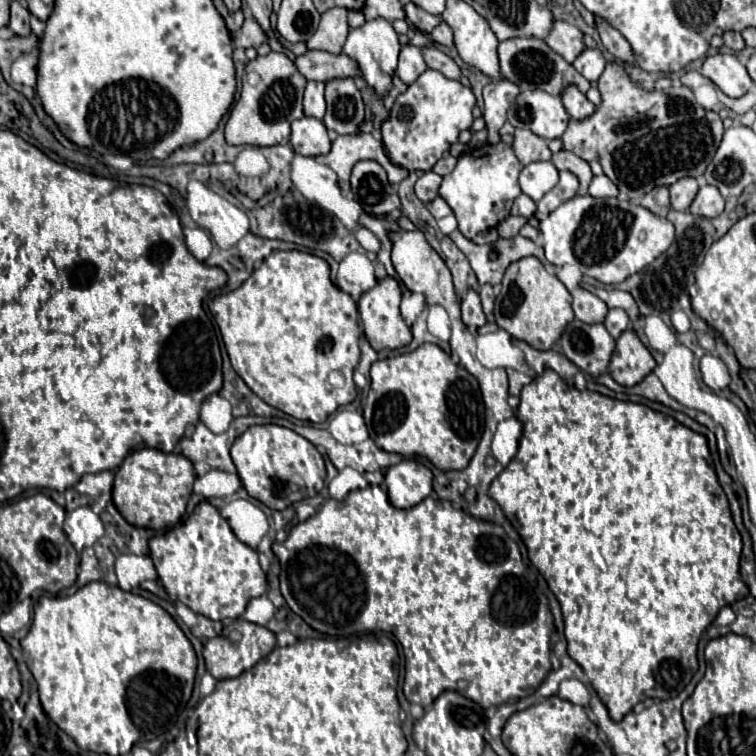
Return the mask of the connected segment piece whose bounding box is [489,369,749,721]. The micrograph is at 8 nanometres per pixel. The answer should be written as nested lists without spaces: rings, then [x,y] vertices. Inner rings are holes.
[[[545,369],[529,385],[521,389],[521,403],[517,407],[517,419],[523,425],[523,435],[519,441],[519,451],[515,459],[493,479],[489,497],[499,503],[505,517],[521,535],[531,563],[549,583],[549,589],[561,603],[567,653],[577,661],[613,721],[621,721],[639,701],[651,699],[671,699],[681,693],[693,673],[697,671],[697,643],[707,625],[711,625],[721,607],[735,603],[749,593],[747,585],[739,575],[741,557],[741,535],[733,525],[731,509],[725,491],[721,489],[715,469],[709,459],[707,439],[701,433],[691,431],[669,415],[653,411],[647,405],[611,399],[595,391],[579,391],[567,381],[563,381],[553,369]]]

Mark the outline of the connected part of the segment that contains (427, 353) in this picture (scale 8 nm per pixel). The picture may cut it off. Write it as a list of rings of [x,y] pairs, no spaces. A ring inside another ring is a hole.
[[[423,343],[417,351],[389,357],[373,363],[371,367],[371,391],[363,407],[363,417],[369,429],[369,437],[389,453],[403,457],[427,457],[437,469],[465,469],[471,461],[485,427],[485,407],[477,379],[463,367],[455,365],[451,357],[433,343]]]

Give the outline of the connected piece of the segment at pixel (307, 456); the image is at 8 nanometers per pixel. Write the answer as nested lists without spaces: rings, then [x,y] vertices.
[[[253,425],[253,427],[249,427],[241,437],[235,439],[235,443],[231,447],[231,457],[233,457],[233,463],[237,467],[237,473],[243,481],[243,487],[247,489],[247,493],[271,509],[285,509],[293,503],[315,497],[321,493],[321,489],[325,485],[327,471],[325,471],[325,461],[323,461],[321,453],[305,437],[301,437],[295,431],[281,427],[281,425]]]

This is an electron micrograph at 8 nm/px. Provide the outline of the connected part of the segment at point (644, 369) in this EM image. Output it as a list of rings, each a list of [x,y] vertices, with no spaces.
[[[625,329],[615,341],[615,351],[611,355],[607,373],[625,387],[637,385],[645,375],[655,369],[655,359],[649,349],[641,343],[633,329]]]

